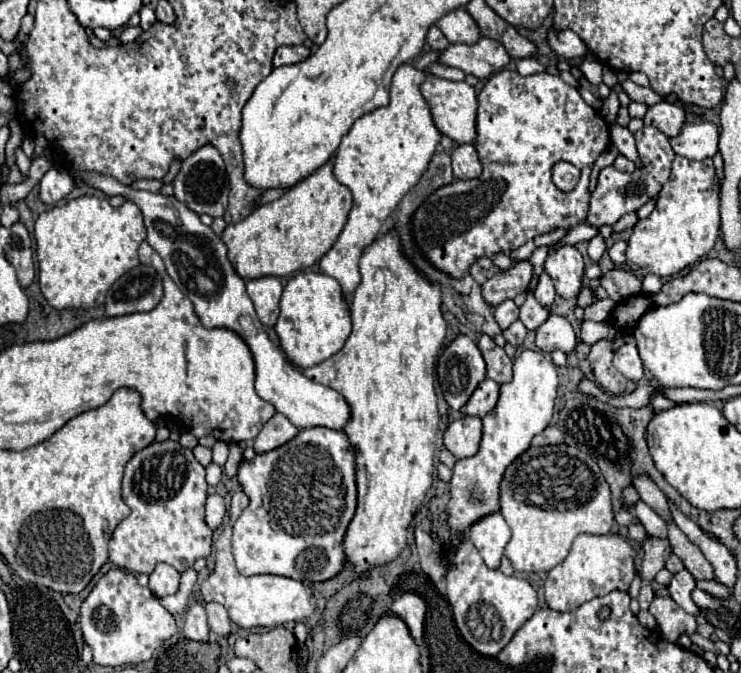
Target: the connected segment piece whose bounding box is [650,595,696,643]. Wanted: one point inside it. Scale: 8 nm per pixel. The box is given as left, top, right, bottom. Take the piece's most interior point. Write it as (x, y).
(673, 621)

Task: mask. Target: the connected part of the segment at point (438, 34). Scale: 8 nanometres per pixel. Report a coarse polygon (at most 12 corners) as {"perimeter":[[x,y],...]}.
{"perimeter":[[436,25],[426,35],[434,51],[442,51],[450,45]]}

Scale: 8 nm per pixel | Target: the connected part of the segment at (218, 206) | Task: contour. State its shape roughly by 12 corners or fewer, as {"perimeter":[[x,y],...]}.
{"perimeter":[[212,145],[188,159],[174,197],[194,213],[222,217],[228,203],[224,161]]}

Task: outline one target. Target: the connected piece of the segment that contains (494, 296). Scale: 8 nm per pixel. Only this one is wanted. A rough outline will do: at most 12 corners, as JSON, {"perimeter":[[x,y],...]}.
{"perimeter":[[518,261],[490,277],[482,289],[496,307],[528,289],[532,267]]}

